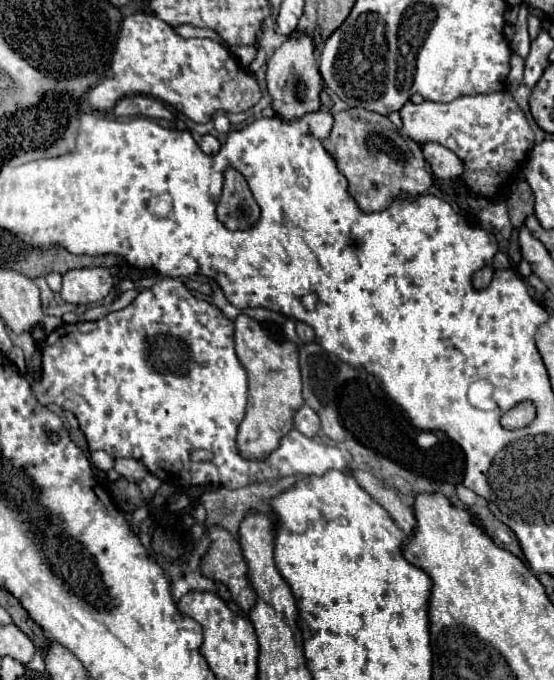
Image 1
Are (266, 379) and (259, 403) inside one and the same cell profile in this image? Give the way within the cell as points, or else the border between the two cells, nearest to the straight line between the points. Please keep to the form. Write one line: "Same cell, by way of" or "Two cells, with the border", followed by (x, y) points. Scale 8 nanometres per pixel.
Same cell, by way of (265, 391)

